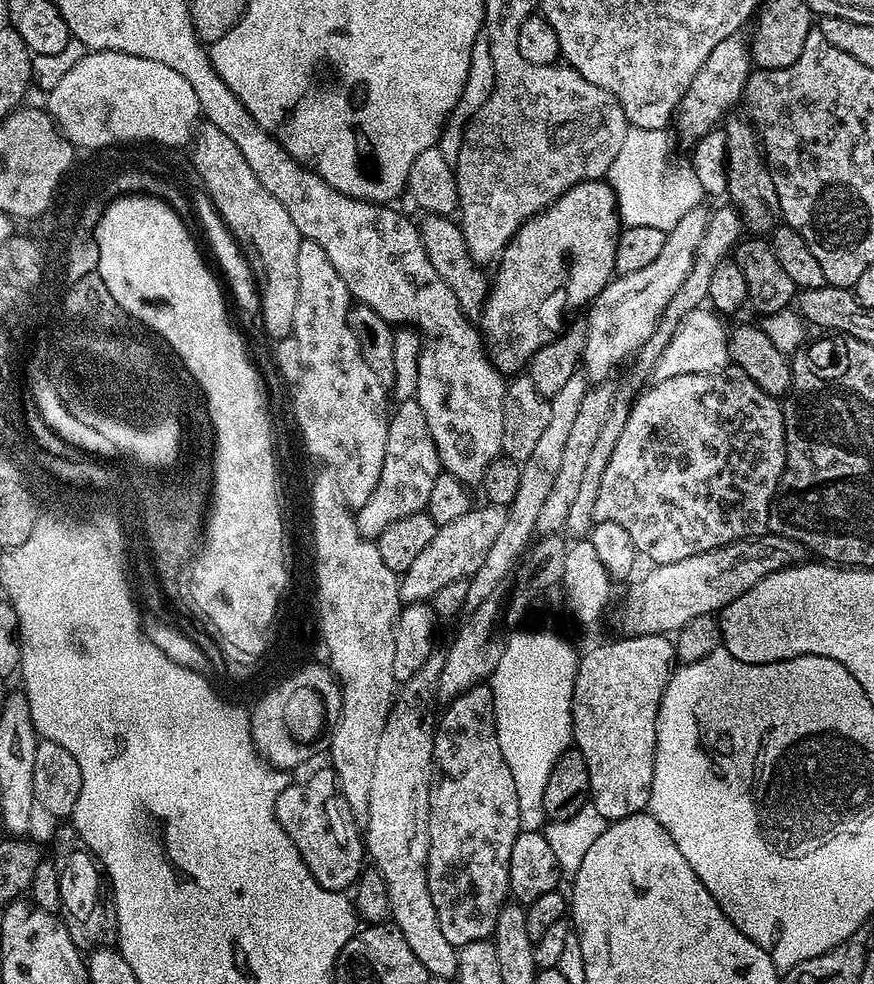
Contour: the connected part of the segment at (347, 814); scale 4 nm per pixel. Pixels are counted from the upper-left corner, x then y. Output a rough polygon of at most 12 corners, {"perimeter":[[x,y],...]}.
{"perimeter":[[331,767],[278,794],[318,886],[344,892],[366,845]]}

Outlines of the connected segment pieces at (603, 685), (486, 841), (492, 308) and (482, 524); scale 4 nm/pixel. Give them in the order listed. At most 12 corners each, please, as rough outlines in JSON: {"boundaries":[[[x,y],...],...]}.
{"boundaries":[[[667,635],[579,657],[570,721],[590,803],[647,809]],[[492,689],[432,737],[428,885],[446,942],[510,896],[518,790]],[[607,179],[530,217],[480,309],[516,374],[616,272]],[[485,503],[437,527],[399,577],[404,604],[471,578],[507,507]]]}

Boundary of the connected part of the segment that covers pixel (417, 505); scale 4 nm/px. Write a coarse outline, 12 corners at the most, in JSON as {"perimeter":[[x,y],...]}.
{"perimeter":[[414,398],[388,417],[378,486],[354,512],[375,541],[425,511],[441,470]]}

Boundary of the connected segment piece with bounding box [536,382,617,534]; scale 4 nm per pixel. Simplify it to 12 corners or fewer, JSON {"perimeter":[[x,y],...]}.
{"perimeter":[[593,383],[570,429],[536,531],[564,528],[617,389]]}

